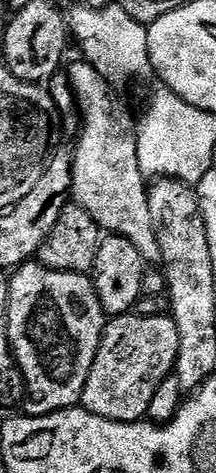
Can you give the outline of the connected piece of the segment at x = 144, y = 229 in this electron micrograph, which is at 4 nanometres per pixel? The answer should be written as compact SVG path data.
M78 61L65 71L65 78L69 84L70 94L75 95L79 102L79 111L83 114L83 132L79 135L79 144L75 147L75 160L70 160L71 169L71 194L74 202L87 210L89 217L104 232L112 235L120 235L128 239L141 253L141 257L148 264L158 264L161 254L158 242L155 240L153 220L150 216L148 196L148 184L145 176L141 173L137 161L137 123L133 118L127 116L127 111L121 104L115 103L115 95L112 84L93 69L93 65L86 61Z

